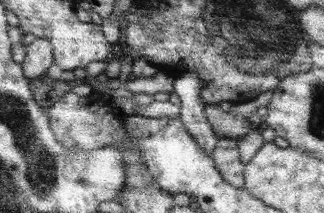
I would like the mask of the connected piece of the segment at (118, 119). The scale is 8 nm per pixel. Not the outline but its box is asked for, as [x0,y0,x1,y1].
[47,87,129,151]

